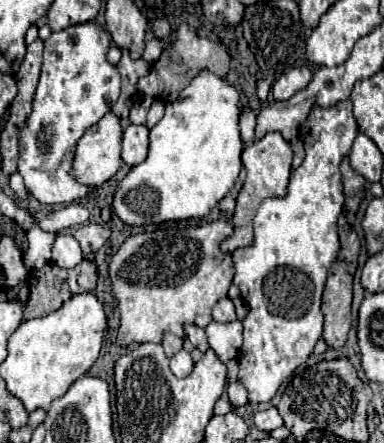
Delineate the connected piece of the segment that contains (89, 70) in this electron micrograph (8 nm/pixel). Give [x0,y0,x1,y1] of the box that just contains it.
[19,21,121,205]

